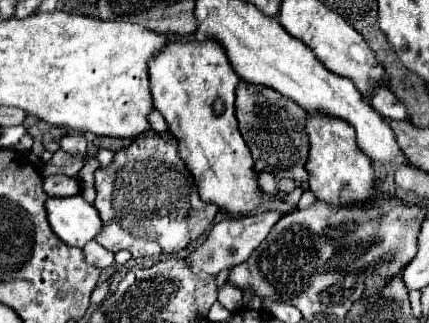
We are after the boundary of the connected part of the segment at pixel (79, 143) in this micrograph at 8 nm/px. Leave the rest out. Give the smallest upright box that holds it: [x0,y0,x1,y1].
[61,132,87,154]

